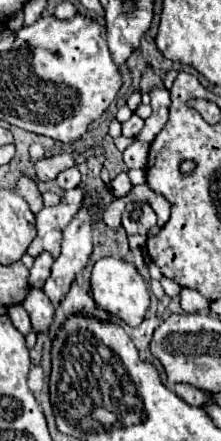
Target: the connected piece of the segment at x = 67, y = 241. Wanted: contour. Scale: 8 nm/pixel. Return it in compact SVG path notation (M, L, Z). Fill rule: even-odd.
M84 201L78 215L66 227L62 253L52 265L50 281L46 281L44 285L44 293L50 297L54 305L64 301L66 293L70 291L70 285L82 273L82 269L86 267L92 255L92 227L90 227L88 209L90 203Z

